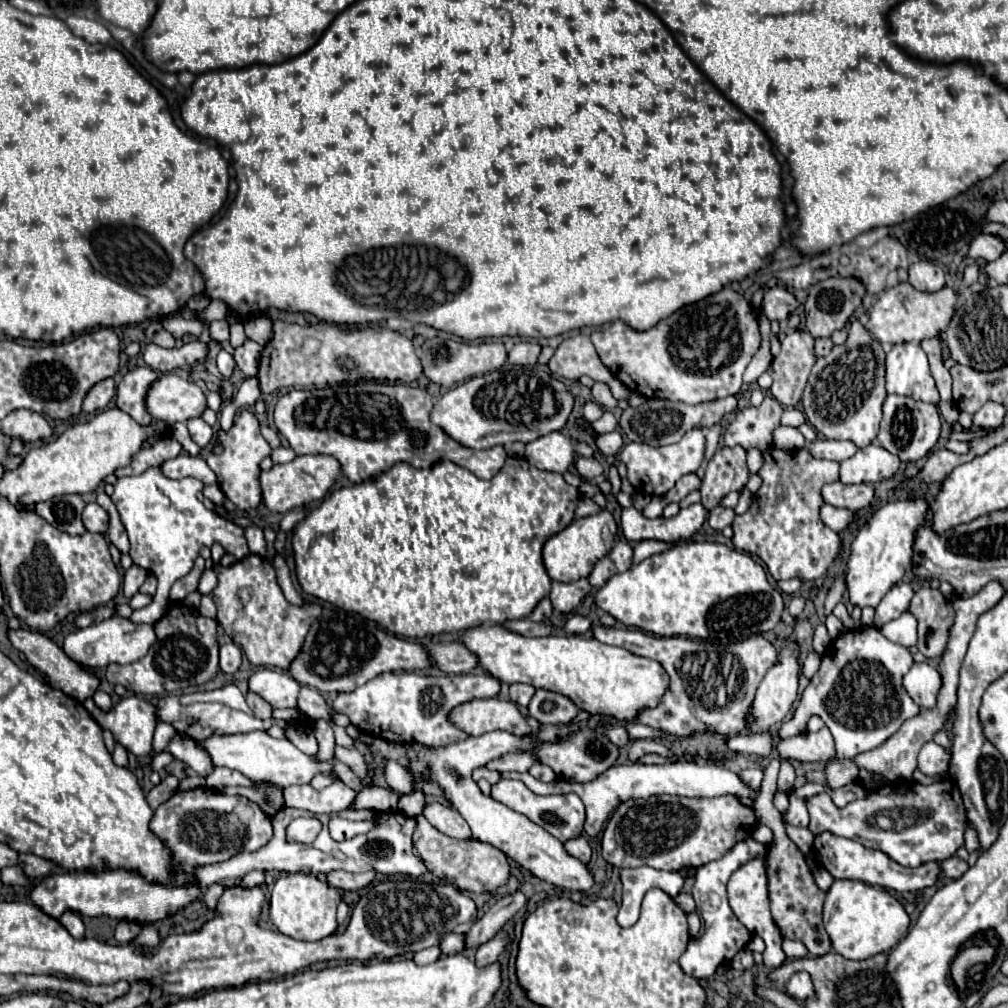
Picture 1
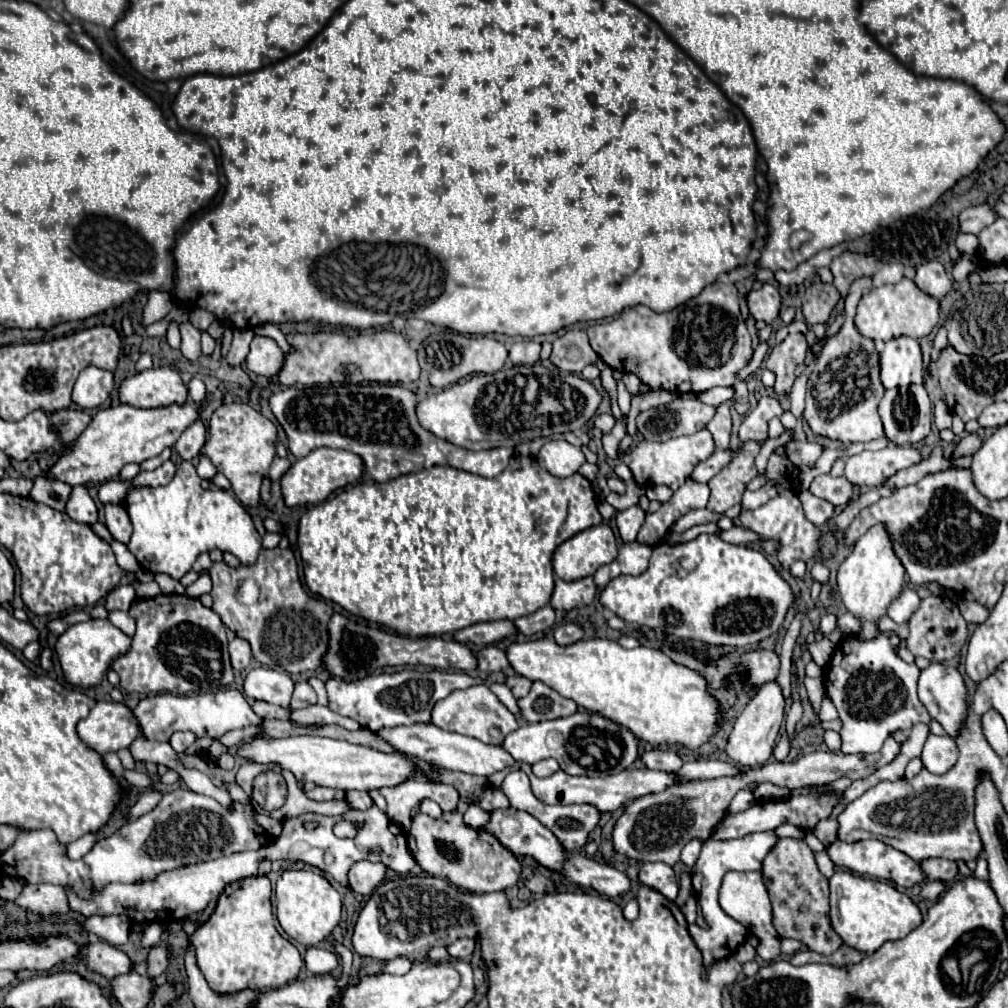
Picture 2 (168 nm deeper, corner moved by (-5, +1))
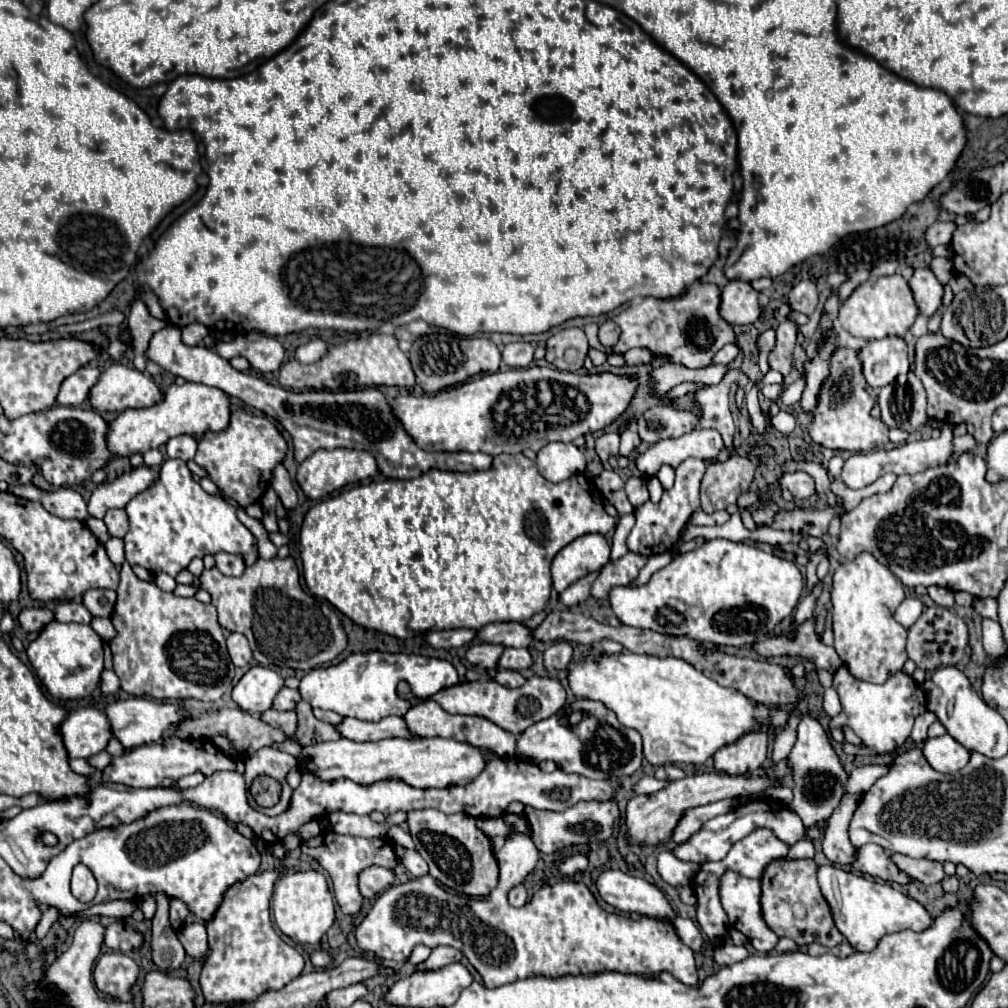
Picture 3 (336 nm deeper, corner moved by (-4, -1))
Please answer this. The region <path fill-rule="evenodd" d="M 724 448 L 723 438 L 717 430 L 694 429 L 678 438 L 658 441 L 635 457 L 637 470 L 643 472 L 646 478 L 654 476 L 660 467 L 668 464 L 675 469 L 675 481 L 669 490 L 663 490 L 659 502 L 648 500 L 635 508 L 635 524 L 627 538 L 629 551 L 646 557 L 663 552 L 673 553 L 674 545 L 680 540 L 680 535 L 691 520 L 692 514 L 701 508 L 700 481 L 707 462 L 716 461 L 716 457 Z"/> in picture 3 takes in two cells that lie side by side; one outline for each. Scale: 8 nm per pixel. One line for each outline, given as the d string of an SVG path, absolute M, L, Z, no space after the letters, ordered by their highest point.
M694 429L678 438L663 439L648 446L644 453L635 457L635 466L646 478L652 477L664 464L675 469L688 458L697 458L706 463L716 461L724 448L723 438L717 430Z
M697 458L684 460L675 468L674 485L669 490L663 490L659 502L648 500L635 508L635 524L627 538L629 551L646 557L663 552L673 553L674 545L680 540L680 535L691 520L692 514L701 508L700 481L706 465L706 462Z

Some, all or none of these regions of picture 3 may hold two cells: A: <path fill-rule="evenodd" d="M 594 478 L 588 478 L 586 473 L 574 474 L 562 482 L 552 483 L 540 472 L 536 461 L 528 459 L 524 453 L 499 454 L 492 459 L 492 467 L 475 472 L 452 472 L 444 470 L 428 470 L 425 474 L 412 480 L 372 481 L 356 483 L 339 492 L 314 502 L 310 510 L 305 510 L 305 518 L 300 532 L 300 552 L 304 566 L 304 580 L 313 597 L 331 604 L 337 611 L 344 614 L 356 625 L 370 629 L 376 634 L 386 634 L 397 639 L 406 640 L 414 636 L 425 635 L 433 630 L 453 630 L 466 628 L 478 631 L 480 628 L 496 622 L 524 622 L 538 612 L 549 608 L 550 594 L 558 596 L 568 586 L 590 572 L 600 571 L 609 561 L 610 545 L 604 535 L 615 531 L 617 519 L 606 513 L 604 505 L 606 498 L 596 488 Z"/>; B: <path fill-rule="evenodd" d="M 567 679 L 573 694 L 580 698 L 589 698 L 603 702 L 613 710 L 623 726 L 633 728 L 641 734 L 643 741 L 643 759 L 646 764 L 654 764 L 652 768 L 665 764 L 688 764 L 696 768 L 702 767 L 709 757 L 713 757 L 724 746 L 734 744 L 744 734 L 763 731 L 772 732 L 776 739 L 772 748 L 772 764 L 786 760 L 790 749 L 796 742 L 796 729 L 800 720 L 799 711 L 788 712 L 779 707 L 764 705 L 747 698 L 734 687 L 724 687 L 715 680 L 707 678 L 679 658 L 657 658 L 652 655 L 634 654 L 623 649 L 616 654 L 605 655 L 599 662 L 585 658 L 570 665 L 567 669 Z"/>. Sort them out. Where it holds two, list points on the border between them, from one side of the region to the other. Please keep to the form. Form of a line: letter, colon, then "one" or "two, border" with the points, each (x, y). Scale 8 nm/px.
A: two, border (603, 535), (594, 532), (579, 535), (572, 539), (551, 560), (550, 574), (554, 593)
B: two, border (794, 712), (786, 725), (776, 737)

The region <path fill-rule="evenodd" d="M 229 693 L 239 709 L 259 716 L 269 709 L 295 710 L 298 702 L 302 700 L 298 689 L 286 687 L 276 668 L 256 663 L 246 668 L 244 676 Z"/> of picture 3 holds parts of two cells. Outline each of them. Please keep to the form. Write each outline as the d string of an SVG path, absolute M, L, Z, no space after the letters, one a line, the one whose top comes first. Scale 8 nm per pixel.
M253 663L246 668L238 684L230 689L230 696L239 709L261 716L271 709L271 702L280 689L285 686L284 679L276 668Z
M285 685L278 694L275 694L275 698L271 702L271 709L279 711L295 710L300 700L302 700L302 696L298 693L298 689L287 688Z

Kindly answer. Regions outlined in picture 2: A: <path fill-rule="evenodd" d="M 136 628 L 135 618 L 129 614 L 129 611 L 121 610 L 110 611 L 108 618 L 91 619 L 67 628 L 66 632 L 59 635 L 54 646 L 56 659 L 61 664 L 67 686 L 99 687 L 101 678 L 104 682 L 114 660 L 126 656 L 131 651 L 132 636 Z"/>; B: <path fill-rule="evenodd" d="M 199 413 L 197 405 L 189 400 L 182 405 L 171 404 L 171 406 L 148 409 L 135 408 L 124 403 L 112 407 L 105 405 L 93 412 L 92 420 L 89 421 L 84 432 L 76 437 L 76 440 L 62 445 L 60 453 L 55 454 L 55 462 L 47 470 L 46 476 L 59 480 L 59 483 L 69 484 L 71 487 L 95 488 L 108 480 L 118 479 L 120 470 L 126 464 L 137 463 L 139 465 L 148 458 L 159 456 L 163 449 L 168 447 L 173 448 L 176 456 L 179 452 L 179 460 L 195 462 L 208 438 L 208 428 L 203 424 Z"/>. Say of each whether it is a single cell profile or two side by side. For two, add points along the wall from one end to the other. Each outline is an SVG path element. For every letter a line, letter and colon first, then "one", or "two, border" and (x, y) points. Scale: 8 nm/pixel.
A: two, border (107, 619), (119, 627), (131, 636)
B: two, border (199, 417), (180, 434), (173, 447)

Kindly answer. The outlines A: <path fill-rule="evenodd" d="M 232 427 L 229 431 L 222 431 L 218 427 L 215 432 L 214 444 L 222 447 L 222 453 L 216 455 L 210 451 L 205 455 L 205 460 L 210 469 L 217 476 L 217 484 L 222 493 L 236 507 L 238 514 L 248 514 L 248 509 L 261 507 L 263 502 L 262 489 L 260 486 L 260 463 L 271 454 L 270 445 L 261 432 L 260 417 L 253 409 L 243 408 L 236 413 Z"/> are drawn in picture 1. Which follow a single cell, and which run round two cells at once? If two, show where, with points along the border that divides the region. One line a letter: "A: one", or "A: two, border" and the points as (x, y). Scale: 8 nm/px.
A: one

